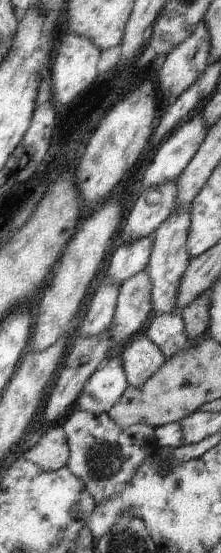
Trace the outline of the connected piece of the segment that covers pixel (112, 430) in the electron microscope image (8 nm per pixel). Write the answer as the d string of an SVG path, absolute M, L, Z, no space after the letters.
M85 411L71 412L61 426L69 446L67 468L85 484L87 492L95 500L95 506L103 504L111 494L123 492L137 468L141 468L141 464L160 448L152 426L141 423L121 428L108 414L93 416Z

